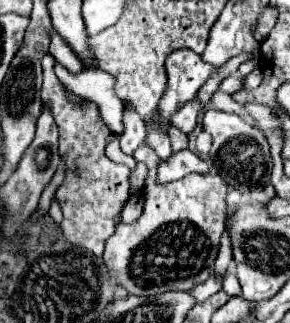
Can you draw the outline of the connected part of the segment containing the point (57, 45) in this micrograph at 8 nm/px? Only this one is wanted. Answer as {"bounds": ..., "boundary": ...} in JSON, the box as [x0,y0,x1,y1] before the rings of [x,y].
{"bounds":[50,29,84,75],"boundary":[[[54,29],[50,31],[50,35],[52,35],[52,43],[50,43],[50,53],[52,53],[52,57],[54,57],[58,63],[62,63],[72,75],[82,73],[82,71],[84,71],[84,65],[80,65],[80,59],[76,57],[76,53],[70,51],[70,47],[60,39],[60,35],[58,35]]]}

